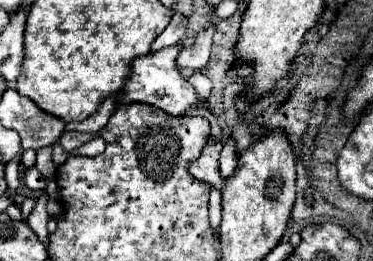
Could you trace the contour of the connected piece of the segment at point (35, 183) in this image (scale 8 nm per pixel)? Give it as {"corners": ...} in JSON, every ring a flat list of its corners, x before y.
{"corners":[[35,167,27,169,27,173,25,173,25,183,27,183,29,189,45,189,45,185,47,185,47,181,43,179,43,175,41,175]]}

